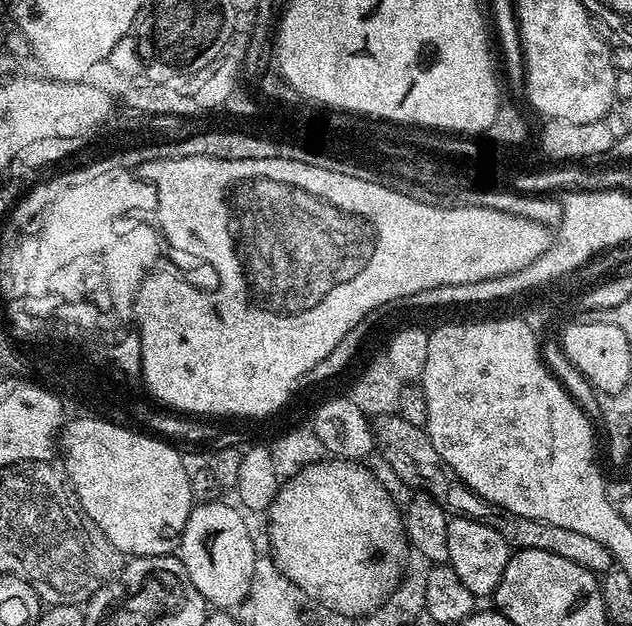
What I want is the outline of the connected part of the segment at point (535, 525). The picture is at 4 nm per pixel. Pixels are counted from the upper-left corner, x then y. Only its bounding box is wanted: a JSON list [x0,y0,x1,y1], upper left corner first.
[469,495,612,575]

